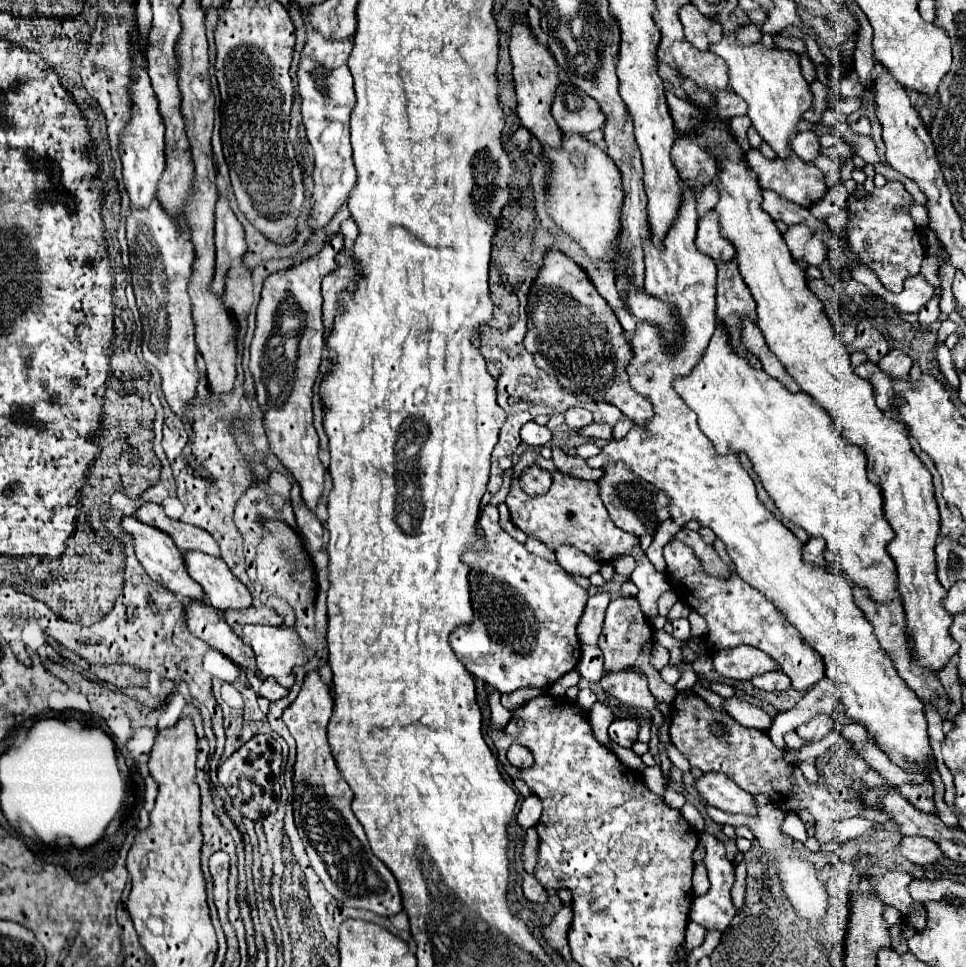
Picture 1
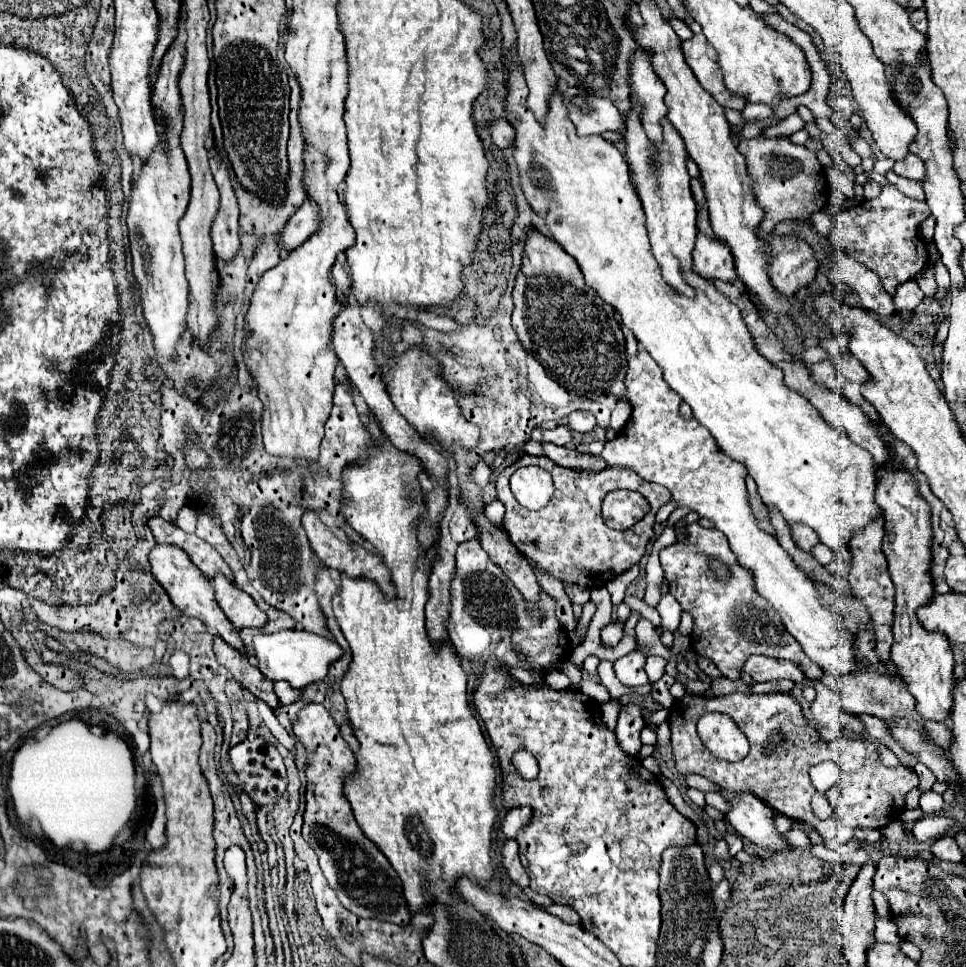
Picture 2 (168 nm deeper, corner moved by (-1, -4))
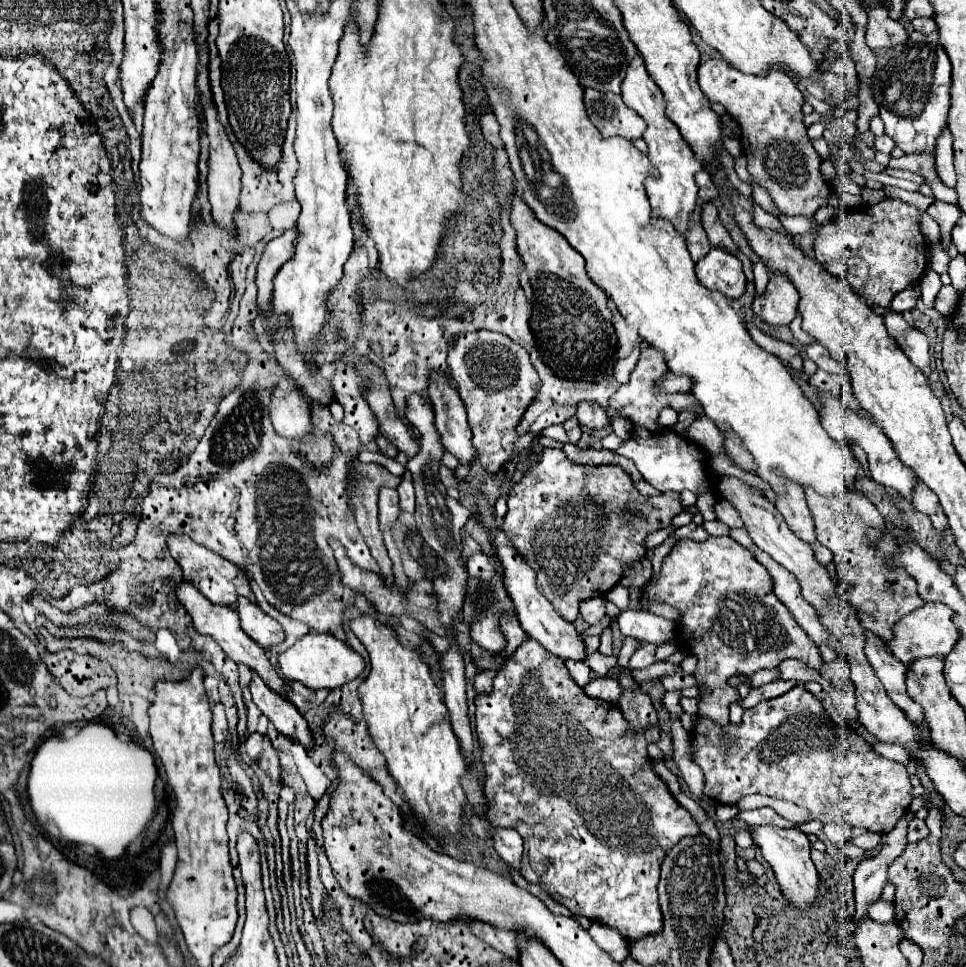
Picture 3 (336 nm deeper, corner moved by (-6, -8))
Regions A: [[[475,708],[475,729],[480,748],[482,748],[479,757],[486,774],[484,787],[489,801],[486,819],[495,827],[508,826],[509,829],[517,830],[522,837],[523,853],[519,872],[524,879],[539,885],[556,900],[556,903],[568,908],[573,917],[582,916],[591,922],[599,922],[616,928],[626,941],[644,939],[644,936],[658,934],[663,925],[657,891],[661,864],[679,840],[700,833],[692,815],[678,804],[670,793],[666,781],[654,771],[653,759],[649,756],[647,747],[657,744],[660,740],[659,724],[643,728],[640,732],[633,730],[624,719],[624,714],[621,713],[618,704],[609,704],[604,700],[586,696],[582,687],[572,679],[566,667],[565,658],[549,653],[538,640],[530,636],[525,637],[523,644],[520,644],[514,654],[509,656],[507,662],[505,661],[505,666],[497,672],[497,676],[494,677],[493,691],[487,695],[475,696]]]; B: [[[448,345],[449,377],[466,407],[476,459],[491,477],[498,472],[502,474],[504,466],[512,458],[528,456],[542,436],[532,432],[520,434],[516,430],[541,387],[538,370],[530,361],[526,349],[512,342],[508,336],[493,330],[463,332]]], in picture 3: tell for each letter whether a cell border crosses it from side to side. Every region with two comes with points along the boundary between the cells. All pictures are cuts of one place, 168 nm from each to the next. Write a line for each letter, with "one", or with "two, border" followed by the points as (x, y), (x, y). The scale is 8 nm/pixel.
A: one
B: one

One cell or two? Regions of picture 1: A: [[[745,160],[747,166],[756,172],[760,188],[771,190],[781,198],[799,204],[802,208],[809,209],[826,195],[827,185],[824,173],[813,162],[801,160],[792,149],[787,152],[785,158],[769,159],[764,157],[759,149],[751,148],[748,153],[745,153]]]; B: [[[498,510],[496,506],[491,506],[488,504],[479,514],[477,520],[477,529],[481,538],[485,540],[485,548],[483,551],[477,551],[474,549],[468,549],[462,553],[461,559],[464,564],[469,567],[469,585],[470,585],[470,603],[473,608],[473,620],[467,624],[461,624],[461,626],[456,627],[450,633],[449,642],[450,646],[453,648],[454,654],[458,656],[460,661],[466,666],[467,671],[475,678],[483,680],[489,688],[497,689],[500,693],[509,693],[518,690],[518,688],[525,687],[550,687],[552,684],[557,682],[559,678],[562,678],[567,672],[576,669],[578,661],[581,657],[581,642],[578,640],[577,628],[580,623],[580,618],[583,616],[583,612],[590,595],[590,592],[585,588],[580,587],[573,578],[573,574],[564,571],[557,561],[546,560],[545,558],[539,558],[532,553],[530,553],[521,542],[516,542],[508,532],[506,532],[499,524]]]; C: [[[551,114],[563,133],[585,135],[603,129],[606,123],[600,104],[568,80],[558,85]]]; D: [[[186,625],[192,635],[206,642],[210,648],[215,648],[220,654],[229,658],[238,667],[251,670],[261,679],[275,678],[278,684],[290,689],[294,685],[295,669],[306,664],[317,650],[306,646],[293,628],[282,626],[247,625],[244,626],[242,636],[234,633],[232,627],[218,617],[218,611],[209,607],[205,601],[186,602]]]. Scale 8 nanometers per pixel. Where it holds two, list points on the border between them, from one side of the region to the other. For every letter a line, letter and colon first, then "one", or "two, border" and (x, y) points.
A: one
B: one
C: one
D: two, border (242, 636), (241, 638), (253, 651), (258, 675)

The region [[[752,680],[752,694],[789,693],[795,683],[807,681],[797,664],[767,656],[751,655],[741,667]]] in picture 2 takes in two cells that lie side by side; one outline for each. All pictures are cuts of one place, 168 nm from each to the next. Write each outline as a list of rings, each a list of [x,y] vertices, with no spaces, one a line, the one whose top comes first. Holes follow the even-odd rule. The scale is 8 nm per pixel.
[[[751,655],[750,658],[747,658],[741,670],[747,672],[753,678],[753,683],[782,679],[788,679],[794,683],[807,681],[797,664],[767,656]]]
[[[788,679],[771,680],[770,682],[752,683],[749,692],[752,694],[789,693],[795,683]]]

